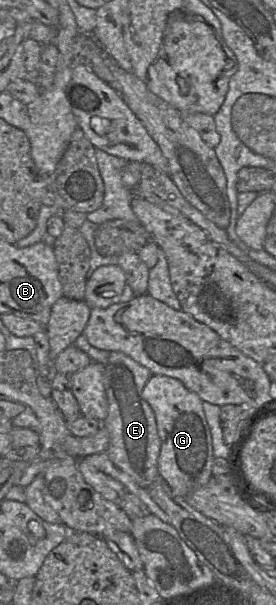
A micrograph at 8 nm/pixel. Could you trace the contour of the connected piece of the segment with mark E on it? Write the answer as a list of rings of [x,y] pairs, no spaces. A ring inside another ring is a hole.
[[[111,351],[104,365],[107,416],[102,426],[108,432],[105,453],[112,463],[129,475],[140,487],[147,488],[154,482],[164,481],[158,470],[161,441],[155,414],[142,392],[153,375],[145,366],[120,351]]]

